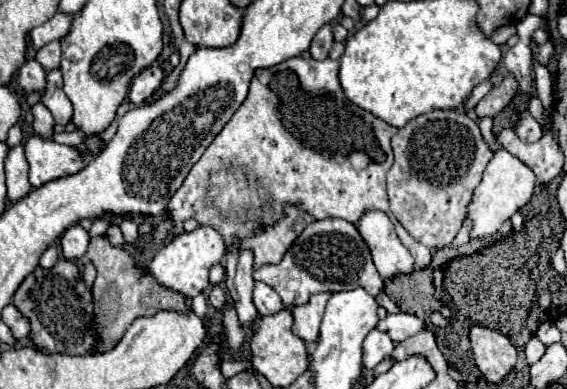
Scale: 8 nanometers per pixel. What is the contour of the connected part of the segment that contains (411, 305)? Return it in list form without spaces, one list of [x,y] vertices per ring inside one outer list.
[[[507,220],[507,223],[501,227],[501,231],[499,231],[497,235],[493,235],[493,237],[475,239],[473,243],[467,243],[467,245],[461,245],[461,247],[443,247],[443,249],[435,249],[435,255],[433,255],[433,259],[431,259],[431,263],[429,263],[427,267],[423,267],[423,269],[415,267],[413,273],[395,275],[393,279],[385,279],[385,293],[387,293],[387,297],[389,297],[391,301],[395,301],[405,313],[413,313],[413,315],[417,315],[417,317],[421,317],[421,319],[427,319],[431,313],[443,309],[443,303],[439,301],[437,291],[435,291],[433,285],[433,271],[435,271],[441,263],[447,263],[447,261],[451,261],[451,259],[455,259],[455,257],[461,257],[461,255],[475,253],[475,251],[479,251],[481,247],[485,247],[487,243],[493,243],[493,241],[497,241],[497,239],[501,239],[501,237],[505,237],[505,235],[509,235],[509,233],[513,232],[511,221]]]

